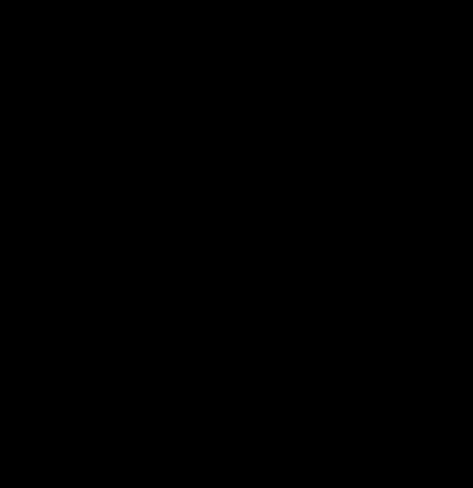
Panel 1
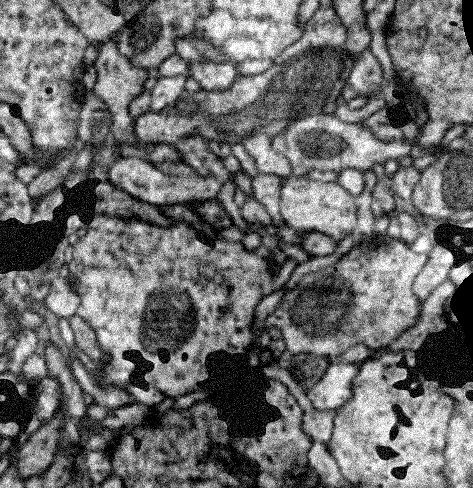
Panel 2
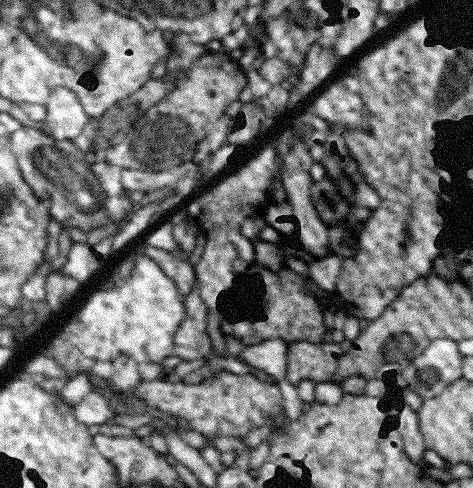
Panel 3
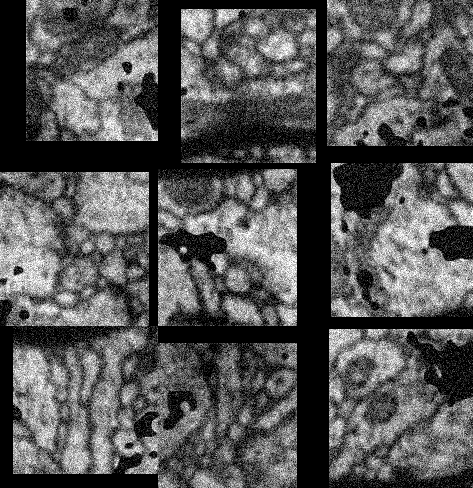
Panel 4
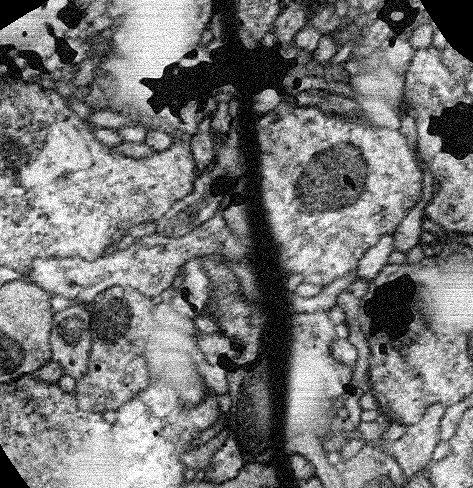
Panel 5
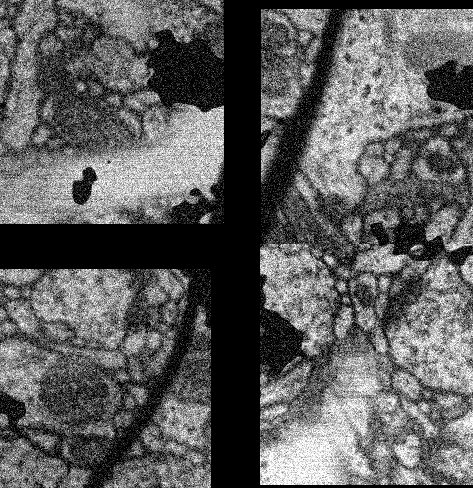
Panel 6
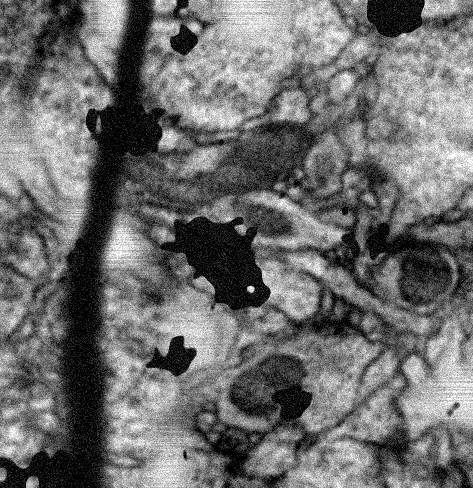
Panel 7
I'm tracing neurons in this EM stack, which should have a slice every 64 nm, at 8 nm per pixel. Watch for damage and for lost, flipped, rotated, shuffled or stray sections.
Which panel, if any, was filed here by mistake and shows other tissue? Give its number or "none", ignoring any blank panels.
none

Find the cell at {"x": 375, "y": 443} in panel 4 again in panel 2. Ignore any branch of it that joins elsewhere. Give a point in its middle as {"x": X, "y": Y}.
{"x": 148, "y": 39}

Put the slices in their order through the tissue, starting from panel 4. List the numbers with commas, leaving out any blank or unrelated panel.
4, 3, 6, 5, 2, 7

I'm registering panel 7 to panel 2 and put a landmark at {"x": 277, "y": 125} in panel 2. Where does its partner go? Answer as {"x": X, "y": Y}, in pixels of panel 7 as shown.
{"x": 226, "y": 197}

